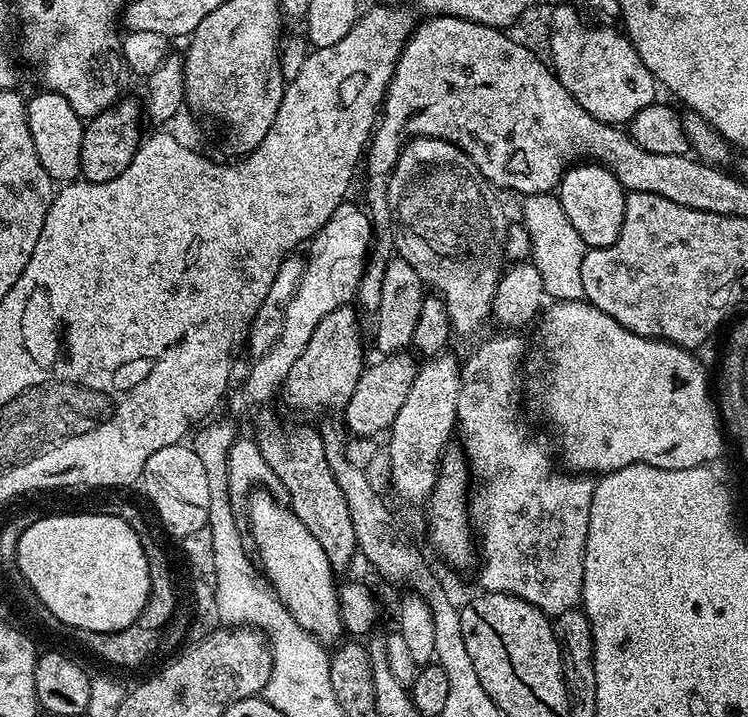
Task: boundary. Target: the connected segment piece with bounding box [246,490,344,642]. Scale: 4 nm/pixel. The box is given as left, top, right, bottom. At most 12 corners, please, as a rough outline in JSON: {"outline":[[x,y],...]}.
{"outline":[[246,500],[276,597],[321,642],[344,632],[332,563],[291,507]]}

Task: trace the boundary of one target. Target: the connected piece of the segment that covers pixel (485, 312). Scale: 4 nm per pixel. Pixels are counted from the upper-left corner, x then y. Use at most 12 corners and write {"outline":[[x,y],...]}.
{"outline":[[462,149],[388,177],[399,259],[453,333],[489,323],[510,220]]}

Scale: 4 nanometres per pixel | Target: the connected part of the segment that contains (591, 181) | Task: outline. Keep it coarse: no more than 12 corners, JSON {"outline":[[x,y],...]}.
{"outline":[[569,167],[562,210],[587,249],[622,230],[626,190],[611,170]]}

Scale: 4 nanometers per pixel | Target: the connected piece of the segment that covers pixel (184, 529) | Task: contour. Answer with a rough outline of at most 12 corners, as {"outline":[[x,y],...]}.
{"outline":[[187,443],[150,454],[142,485],[175,538],[208,526],[210,485]]}

